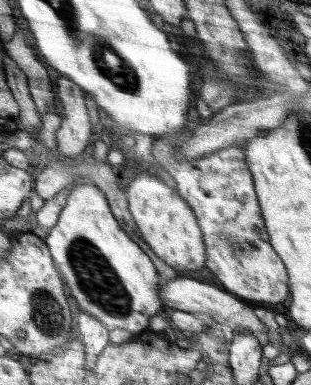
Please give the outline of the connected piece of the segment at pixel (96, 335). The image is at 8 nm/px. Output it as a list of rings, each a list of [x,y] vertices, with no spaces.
[[[81,309],[79,316],[81,336],[84,337],[86,350],[88,350],[89,369],[97,368],[100,355],[111,343],[111,331],[102,323],[102,320]]]

